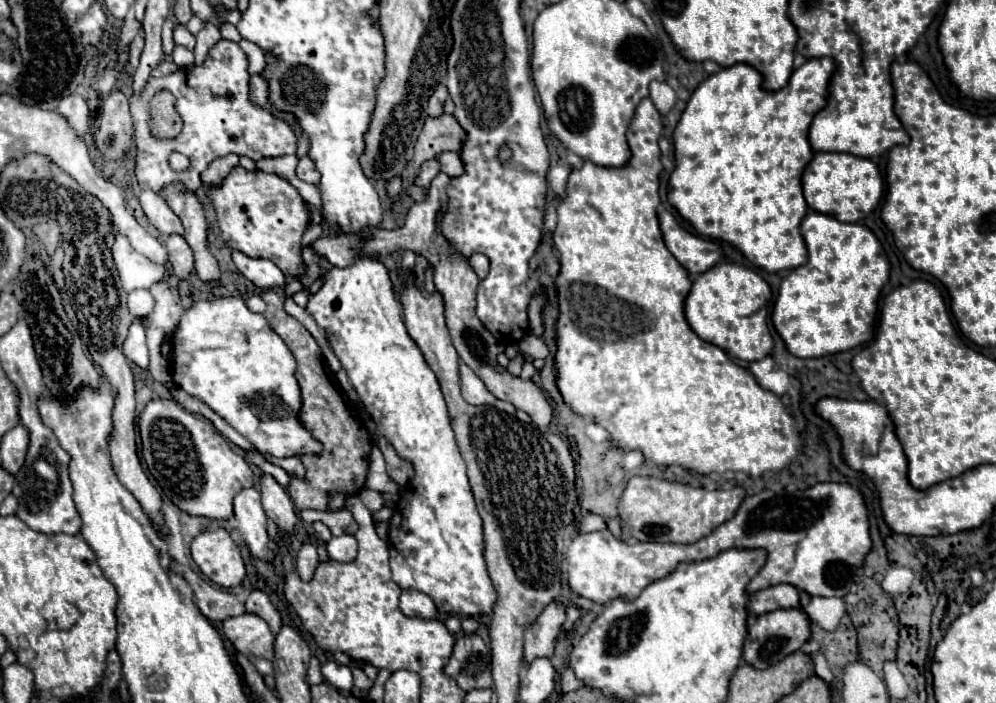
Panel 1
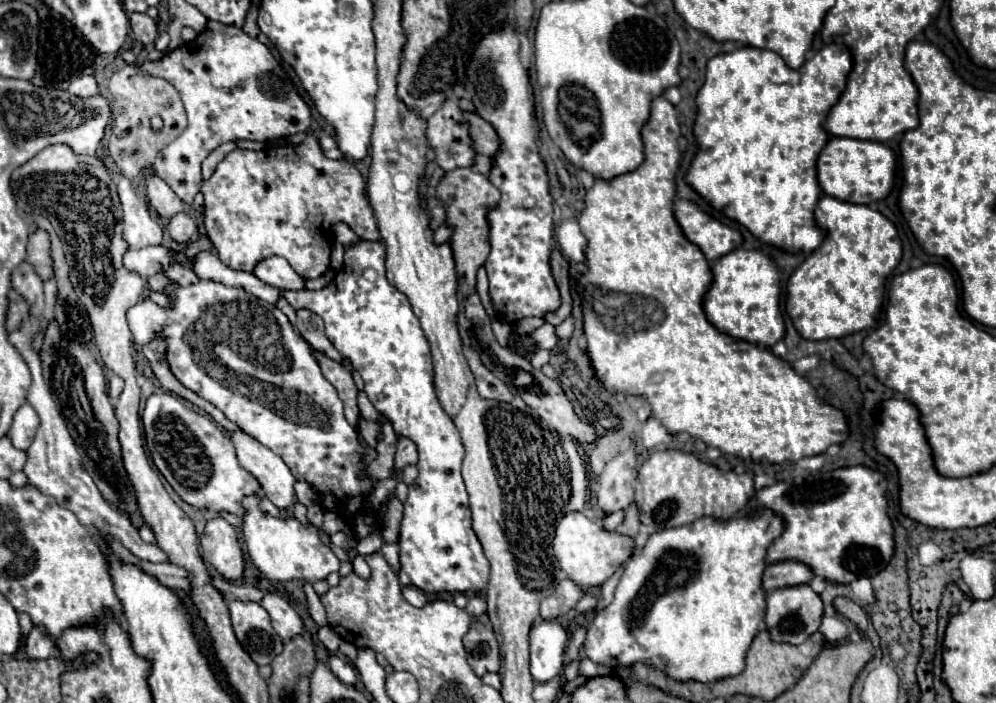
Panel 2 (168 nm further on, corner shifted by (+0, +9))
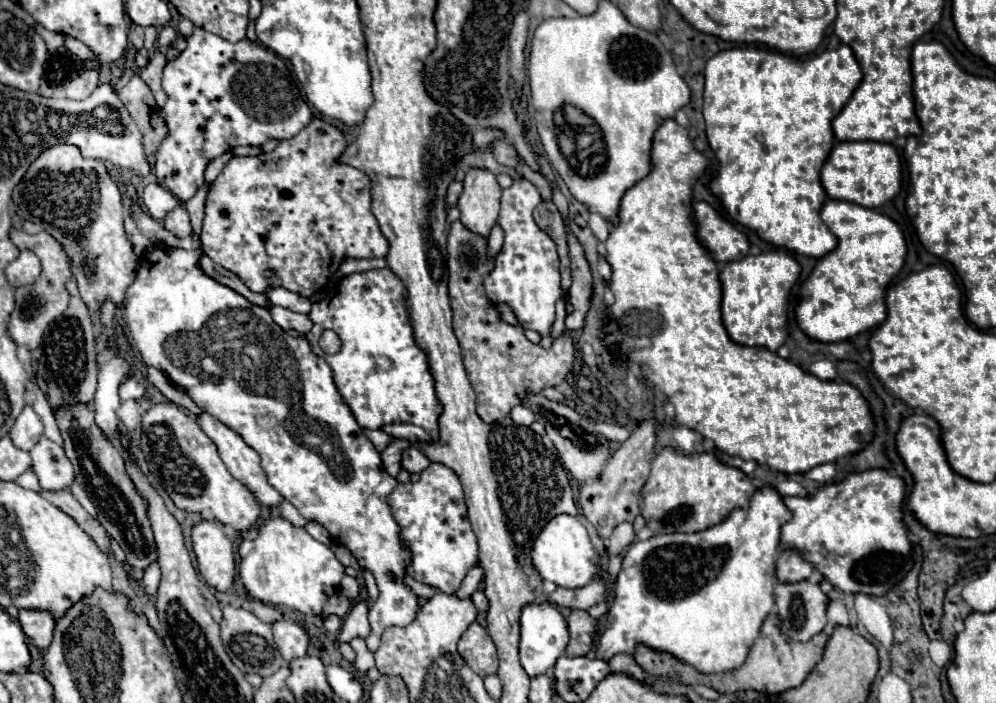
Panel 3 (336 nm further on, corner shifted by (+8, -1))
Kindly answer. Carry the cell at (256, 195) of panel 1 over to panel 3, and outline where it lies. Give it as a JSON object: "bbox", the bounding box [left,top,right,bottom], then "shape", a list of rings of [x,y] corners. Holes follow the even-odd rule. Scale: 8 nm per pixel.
{"bbox":[200,118,388,298],"shape":[[[314,118],[300,134],[282,140],[272,152],[262,152],[252,158],[232,156],[210,184],[200,236],[202,250],[216,264],[234,272],[252,292],[282,286],[306,298],[328,282],[344,258],[384,258],[388,242],[370,212],[370,178],[352,166],[334,164],[344,148],[346,140],[342,132],[324,120]],[[266,270],[272,270],[274,276],[264,278]]]}

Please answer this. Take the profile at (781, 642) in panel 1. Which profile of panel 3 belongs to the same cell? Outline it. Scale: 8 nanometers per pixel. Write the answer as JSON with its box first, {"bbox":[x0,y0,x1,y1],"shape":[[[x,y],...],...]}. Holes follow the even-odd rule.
{"bbox":[774,580,826,642],"shape":[[[808,580],[794,584],[774,586],[776,614],[780,618],[780,630],[798,642],[808,642],[826,624],[826,596],[820,584],[810,584]]]}

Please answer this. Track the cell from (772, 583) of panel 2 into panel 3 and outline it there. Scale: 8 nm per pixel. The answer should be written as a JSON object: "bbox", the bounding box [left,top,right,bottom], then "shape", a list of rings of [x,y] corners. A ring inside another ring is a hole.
{"bbox":[776,550,812,584],"shape":[[[796,550],[780,552],[776,560],[776,578],[782,584],[792,584],[800,580],[808,580],[812,574],[812,566],[800,556]]]}

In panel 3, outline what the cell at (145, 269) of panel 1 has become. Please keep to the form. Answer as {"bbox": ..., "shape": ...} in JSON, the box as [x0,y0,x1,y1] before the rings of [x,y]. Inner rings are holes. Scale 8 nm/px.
{"bbox":[268,304,312,334],"shape":[[[270,304],[268,310],[270,310],[270,314],[272,314],[272,320],[274,320],[280,328],[284,328],[286,332],[288,332],[288,330],[298,330],[300,334],[306,334],[306,332],[312,328],[312,322],[308,320],[306,314],[296,314],[296,312],[290,312],[290,310],[282,308],[282,306],[272,306],[272,304]]]}

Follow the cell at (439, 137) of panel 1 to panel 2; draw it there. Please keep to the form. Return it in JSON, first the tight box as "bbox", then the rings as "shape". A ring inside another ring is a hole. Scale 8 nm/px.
{"bbox":[466,112,500,158],"shape":[[[466,112],[466,118],[468,118],[468,124],[472,126],[472,140],[476,142],[478,154],[494,158],[500,150],[500,138],[492,128],[492,124],[480,118],[478,114],[470,114],[470,112]]]}

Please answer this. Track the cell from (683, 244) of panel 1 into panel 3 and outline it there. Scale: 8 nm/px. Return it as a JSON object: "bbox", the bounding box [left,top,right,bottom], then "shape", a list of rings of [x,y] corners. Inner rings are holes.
{"bbox":[692,202,748,262],"shape":[[[694,202],[692,220],[696,224],[696,238],[716,262],[740,260],[748,252],[746,236],[728,220],[724,220],[710,204]]]}

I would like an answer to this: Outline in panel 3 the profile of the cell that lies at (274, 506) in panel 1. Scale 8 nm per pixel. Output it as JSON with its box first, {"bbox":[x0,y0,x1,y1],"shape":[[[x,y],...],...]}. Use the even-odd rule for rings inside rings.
{"bbox":[198,412,282,508],"shape":[[[204,412],[202,416],[198,416],[198,424],[200,424],[200,428],[208,434],[208,438],[212,438],[214,444],[218,446],[218,454],[220,454],[222,462],[226,464],[228,472],[230,472],[236,480],[240,480],[240,482],[258,498],[260,504],[264,504],[264,506],[268,506],[268,508],[280,506],[282,496],[280,496],[280,492],[276,492],[276,488],[272,488],[272,486],[268,484],[268,478],[264,476],[264,470],[262,470],[262,464],[260,464],[260,456],[258,456],[250,446],[246,446],[244,440],[242,440],[236,432],[232,432],[230,428],[226,428],[222,422],[218,422],[216,418],[212,418],[210,414]]]}

